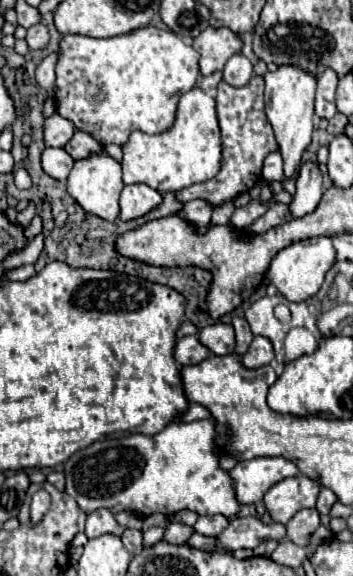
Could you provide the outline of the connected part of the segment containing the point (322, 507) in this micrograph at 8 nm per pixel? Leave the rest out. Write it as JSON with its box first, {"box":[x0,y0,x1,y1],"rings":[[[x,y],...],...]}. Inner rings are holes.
{"box":[315,488,337,526],"rings":[[[321,488],[321,492],[319,492],[319,498],[317,498],[317,504],[315,504],[315,508],[317,508],[317,512],[321,514],[321,520],[325,522],[325,526],[327,526],[327,518],[329,518],[329,510],[331,510],[331,506],[337,502],[337,496],[329,490],[329,488]]]}

